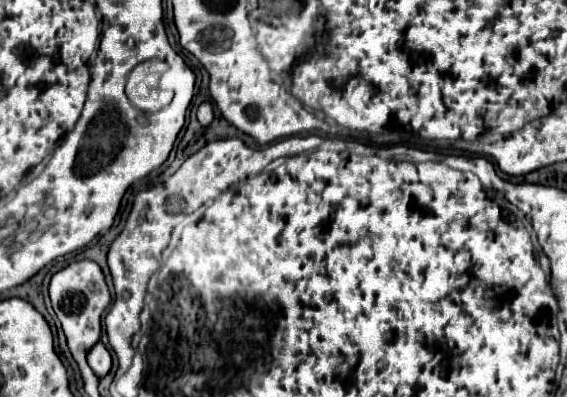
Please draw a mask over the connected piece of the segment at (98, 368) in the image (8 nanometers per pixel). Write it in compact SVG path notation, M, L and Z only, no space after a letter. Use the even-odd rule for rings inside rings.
M100 341L94 345L94 349L90 349L90 353L88 353L88 365L92 367L94 375L100 377L100 379L110 371L112 357L110 357L108 349Z

